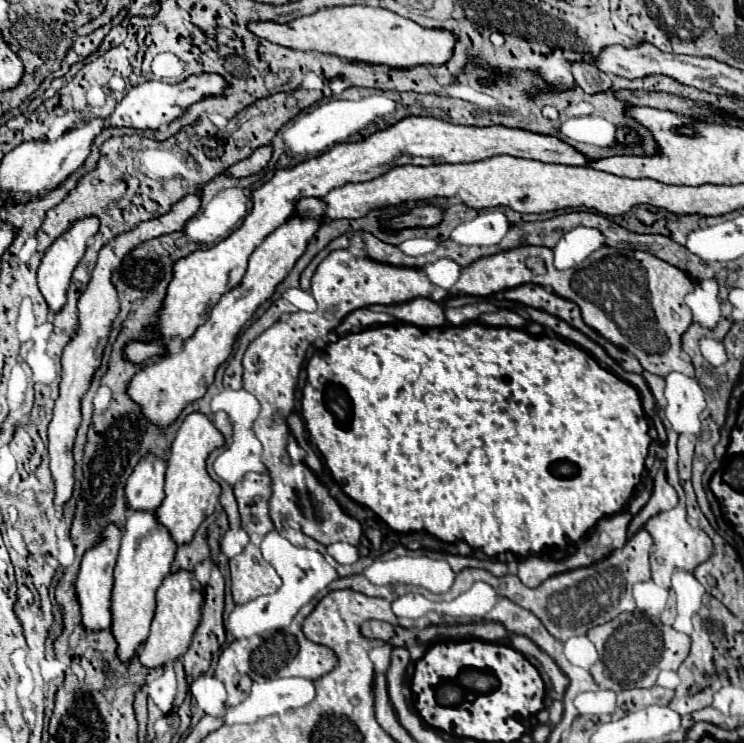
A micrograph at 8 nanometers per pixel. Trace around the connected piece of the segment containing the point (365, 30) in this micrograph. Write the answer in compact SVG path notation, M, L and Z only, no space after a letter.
M336 6L330 10L318 10L310 16L302 16L286 24L278 24L272 20L250 22L248 30L264 40L294 50L316 50L346 60L386 64L392 68L412 68L418 64L440 66L448 62L456 42L456 38L448 30L422 28L416 22L398 16L396 12L370 6Z

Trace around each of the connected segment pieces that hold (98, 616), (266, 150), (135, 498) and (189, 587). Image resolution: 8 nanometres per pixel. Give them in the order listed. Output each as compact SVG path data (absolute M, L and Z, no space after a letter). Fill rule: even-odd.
M108 526L104 530L104 540L88 550L82 558L80 572L76 578L76 598L80 604L80 618L86 632L100 632L110 628L110 592L112 592L112 570L116 564L116 556L120 550L120 530L116 526Z
M266 144L266 146L260 146L256 148L248 158L236 162L234 166L230 166L226 170L228 176L232 178L246 178L246 176L252 176L252 174L258 174L272 158L272 144Z
M142 458L124 486L124 498L128 508L140 512L154 512L164 500L164 460L148 462Z
M182 570L164 578L162 586L156 592L156 612L154 612L154 620L150 626L150 634L138 652L142 666L146 668L164 666L168 662L178 660L188 650L192 642L192 634L200 622L202 602L204 602L204 596L200 592L200 584L192 580L190 572Z

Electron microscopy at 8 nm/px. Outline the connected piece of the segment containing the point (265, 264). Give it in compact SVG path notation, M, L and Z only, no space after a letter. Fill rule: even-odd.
M296 216L276 228L270 236L266 236L266 240L252 252L248 260L248 270L240 286L220 298L220 302L212 308L210 318L194 332L190 340L184 342L182 350L166 356L164 360L144 366L132 376L126 392L132 402L140 406L144 418L150 424L156 424L160 428L170 426L188 404L204 396L208 384L214 382L216 368L230 356L240 326L244 326L252 318L256 308L274 294L274 288L284 280L284 276L294 268L296 260L304 254L306 244L314 236L318 226L320 220L302 220Z

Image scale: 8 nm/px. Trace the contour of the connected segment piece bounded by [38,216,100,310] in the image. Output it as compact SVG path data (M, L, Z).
M86 216L86 218L74 220L72 226L64 234L60 234L46 248L46 252L42 256L42 262L38 266L38 286L40 286L42 296L46 298L46 302L48 302L48 306L52 310L60 310L64 306L64 302L66 302L66 286L70 284L70 274L74 272L74 266L80 262L88 240L98 232L98 226L100 226L100 220L96 216Z

